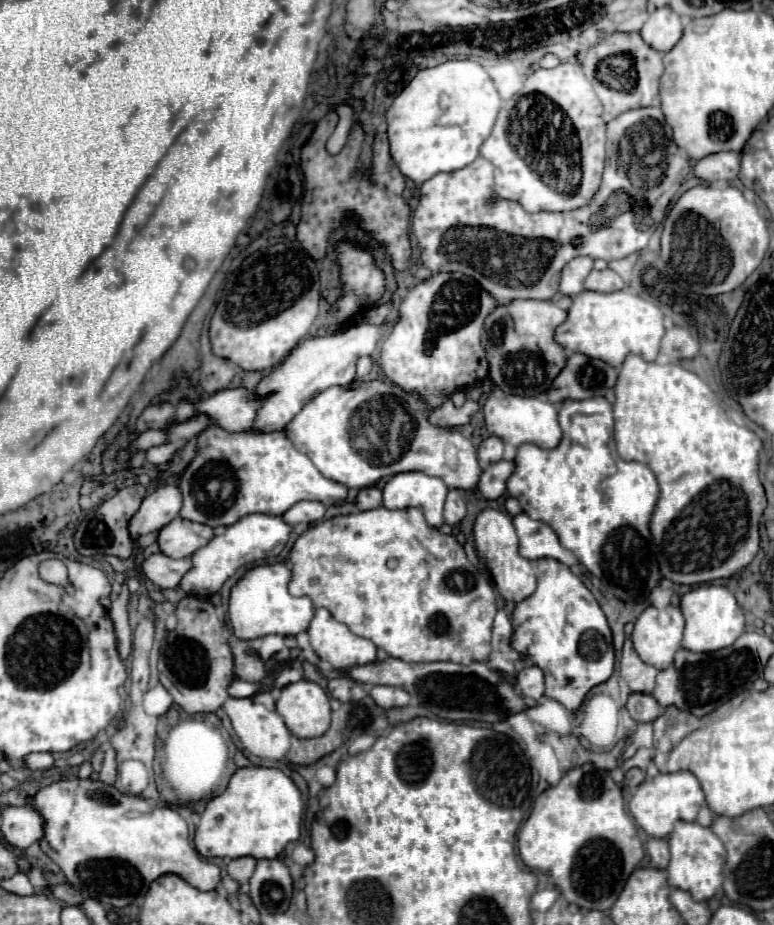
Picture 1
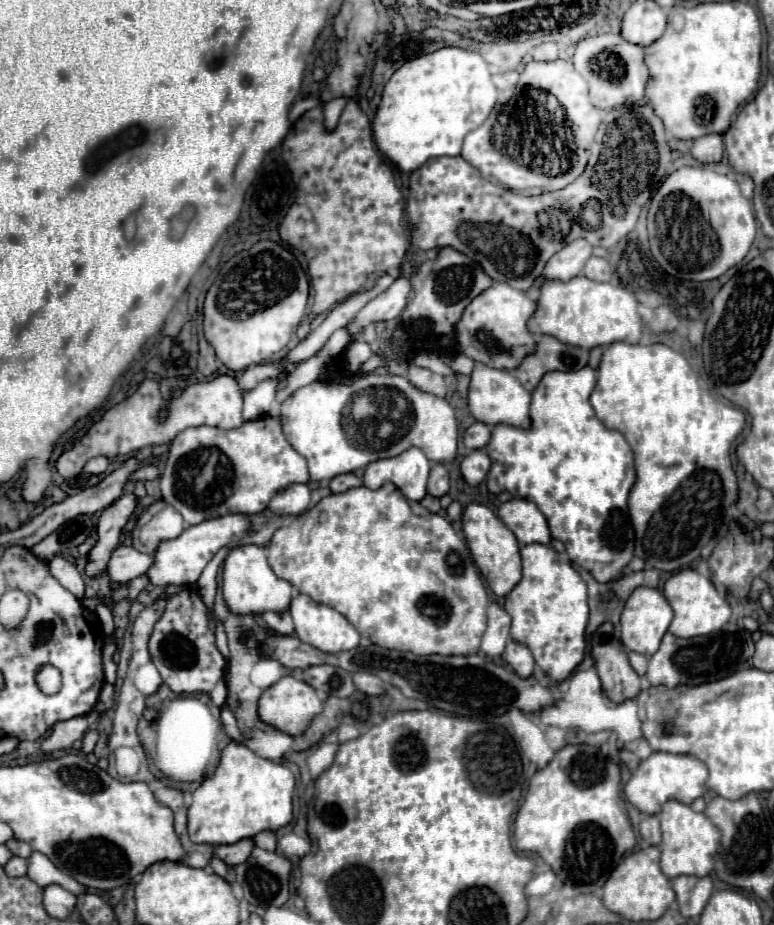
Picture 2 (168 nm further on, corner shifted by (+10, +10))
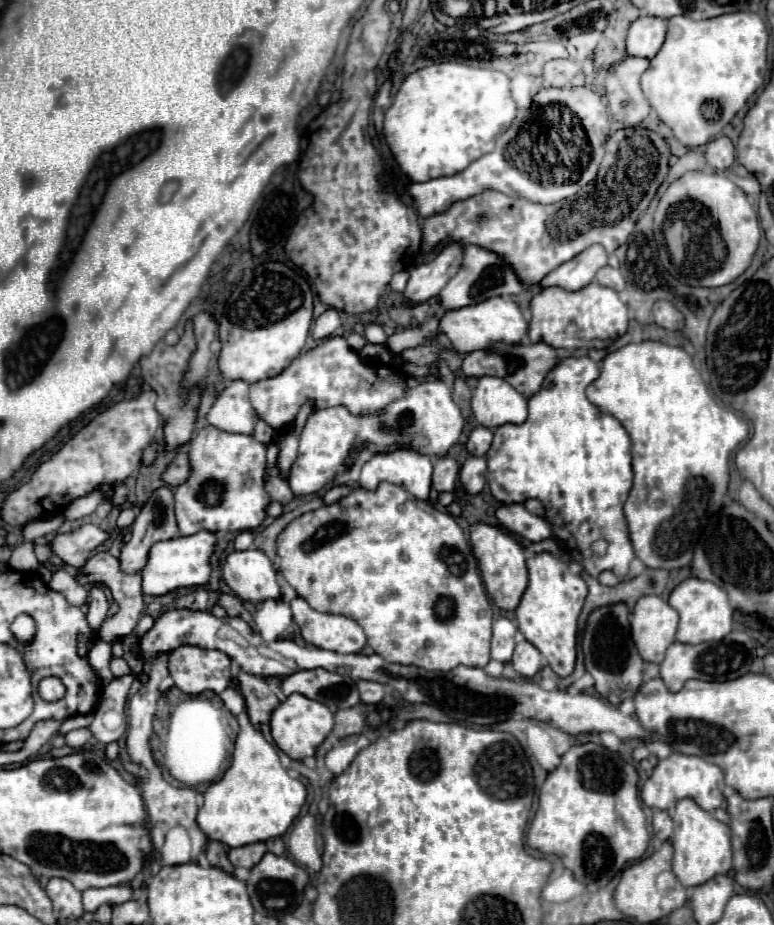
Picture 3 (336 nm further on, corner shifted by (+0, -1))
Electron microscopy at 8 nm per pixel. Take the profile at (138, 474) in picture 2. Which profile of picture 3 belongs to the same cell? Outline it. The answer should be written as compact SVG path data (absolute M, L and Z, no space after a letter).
M180 452L180 454L176 454L176 458L168 464L168 468L164 470L162 482L164 482L166 486L176 488L178 484L182 484L182 480L186 480L188 472L190 472L190 468L188 468L188 456Z

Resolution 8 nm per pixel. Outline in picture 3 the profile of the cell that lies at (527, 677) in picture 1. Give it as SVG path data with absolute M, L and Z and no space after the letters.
M522 640L522 642L518 642L518 646L514 650L512 666L518 674L532 678L544 668L544 660L542 660L542 654L530 642Z

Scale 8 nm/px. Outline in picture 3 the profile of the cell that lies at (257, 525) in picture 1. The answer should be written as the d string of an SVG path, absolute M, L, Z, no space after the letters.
M202 530L192 536L178 536L174 540L158 542L150 550L150 560L146 568L142 568L142 590L150 596L164 596L178 588L192 588L192 586L206 586L212 574L212 556L216 552L218 538L214 532Z

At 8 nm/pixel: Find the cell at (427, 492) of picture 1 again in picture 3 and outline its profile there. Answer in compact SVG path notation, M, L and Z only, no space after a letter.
M402 450L366 460L358 482L366 490L376 490L380 482L392 482L406 488L414 498L428 500L432 490L432 470L430 456Z

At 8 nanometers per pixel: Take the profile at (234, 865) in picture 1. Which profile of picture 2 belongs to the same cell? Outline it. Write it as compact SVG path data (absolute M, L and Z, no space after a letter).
M244 839L244 841L236 841L232 845L218 845L216 847L216 857L220 857L226 865L240 865L248 859L248 855L254 849L254 841L252 839Z

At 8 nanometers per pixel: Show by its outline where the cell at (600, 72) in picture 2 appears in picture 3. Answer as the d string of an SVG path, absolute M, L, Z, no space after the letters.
M626 56L612 64L606 74L608 110L616 122L624 126L638 126L648 114L650 104L640 88L640 76L648 68L646 58Z

